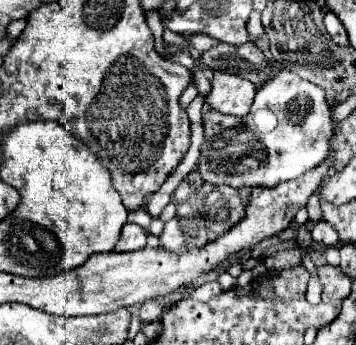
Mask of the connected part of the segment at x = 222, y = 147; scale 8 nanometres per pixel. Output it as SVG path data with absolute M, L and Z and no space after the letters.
M281 68L273 80L265 82L255 96L251 112L245 118L227 116L215 110L203 110L205 120L205 144L201 146L199 156L199 172L201 178L209 184L221 186L275 186L293 178L299 178L303 172L315 168L329 156L329 140L333 130L331 106L325 100L323 88L299 78L287 68Z

